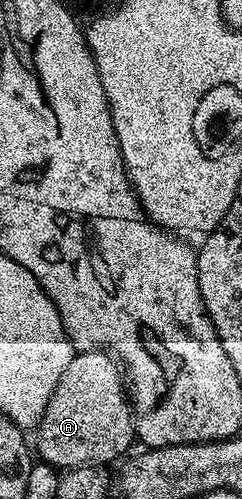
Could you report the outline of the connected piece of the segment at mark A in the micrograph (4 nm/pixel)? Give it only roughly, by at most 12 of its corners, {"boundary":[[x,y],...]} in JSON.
{"boundary":[[73,355],[34,452],[57,470],[108,466],[134,444],[111,355]]}

